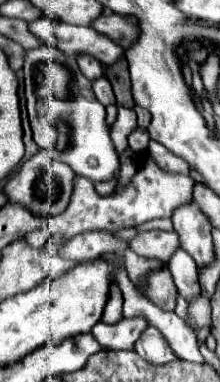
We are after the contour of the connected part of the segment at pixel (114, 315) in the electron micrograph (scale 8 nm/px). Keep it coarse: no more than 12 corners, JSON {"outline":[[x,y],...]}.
{"outline":[[112,283],[106,303],[104,323],[116,323],[122,319],[122,293]]}

